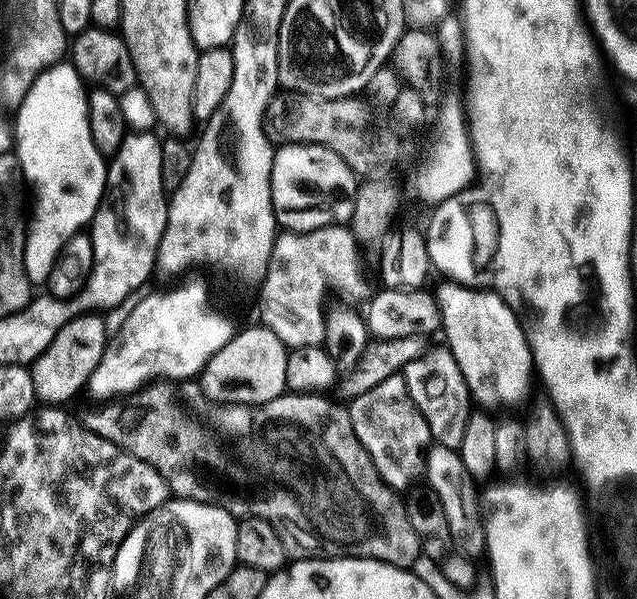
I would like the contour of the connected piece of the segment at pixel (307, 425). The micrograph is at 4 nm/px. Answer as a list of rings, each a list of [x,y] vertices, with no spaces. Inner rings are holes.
[[[166,379],[149,383],[139,394],[133,393],[119,401],[110,401],[105,405],[97,406],[100,408],[97,411],[90,412],[86,417],[83,416],[82,422],[85,427],[89,427],[94,433],[106,437],[106,441],[116,443],[134,457],[146,461],[146,465],[155,467],[156,472],[167,481],[169,492],[177,499],[196,499],[199,503],[213,502],[214,496],[212,496],[211,491],[212,455],[216,459],[232,459],[232,475],[244,486],[244,495],[248,498],[249,505],[252,506],[250,508],[251,514],[270,521],[270,525],[274,525],[278,537],[282,537],[282,545],[287,549],[289,556],[296,559],[318,559],[323,555],[346,559],[373,559],[374,561],[389,563],[395,567],[411,568],[422,554],[422,544],[412,524],[409,508],[407,506],[404,508],[404,503],[400,500],[403,498],[380,476],[370,453],[366,451],[362,441],[358,439],[358,433],[354,431],[354,425],[350,421],[347,406],[341,405],[339,407],[338,404],[323,399],[321,395],[323,394],[285,393],[276,399],[255,405],[221,405],[204,396],[204,392],[200,390],[199,382]],[[192,435],[200,435],[200,448],[197,449],[196,455],[192,452]]]

